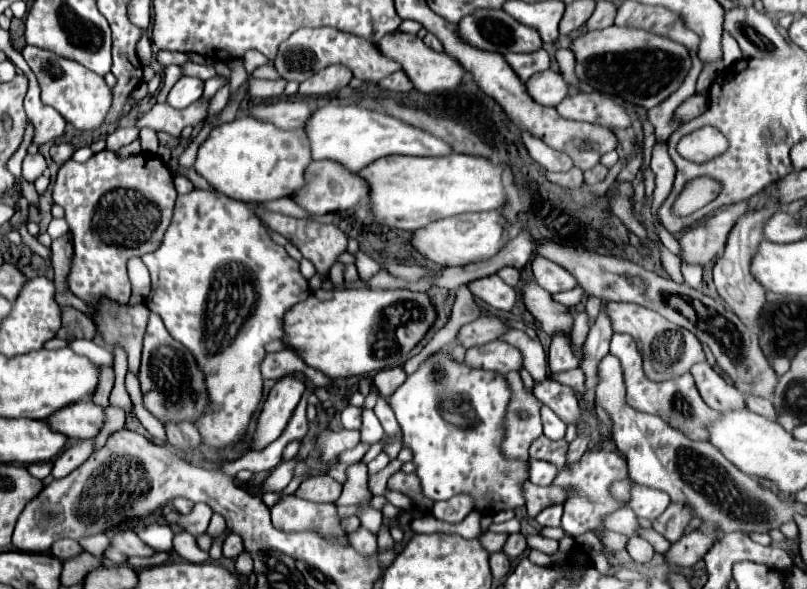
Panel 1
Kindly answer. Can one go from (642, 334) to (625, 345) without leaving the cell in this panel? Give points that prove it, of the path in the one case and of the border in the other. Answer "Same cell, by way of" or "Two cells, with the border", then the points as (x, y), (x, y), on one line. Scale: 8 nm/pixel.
Two cells, with the border (614, 333), (630, 334), (633, 337), (638, 351), (641, 353), (642, 367), (647, 378), (655, 382), (662, 382), (690, 373)

